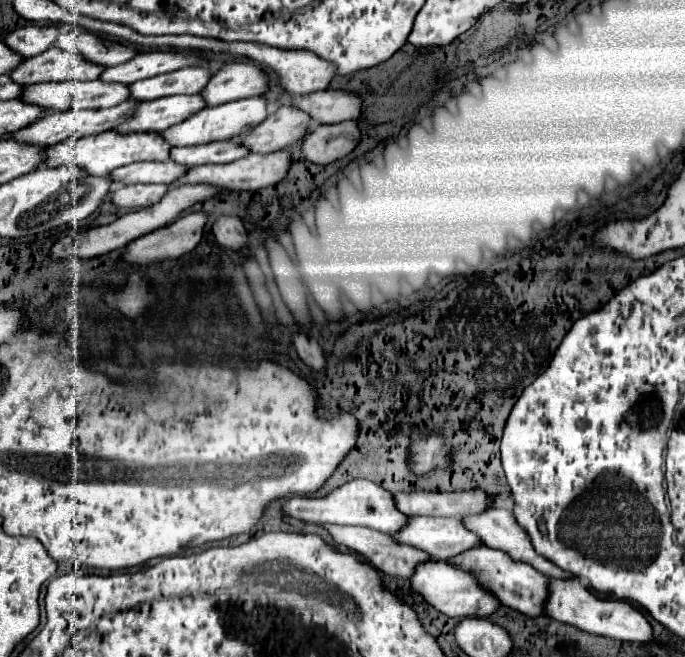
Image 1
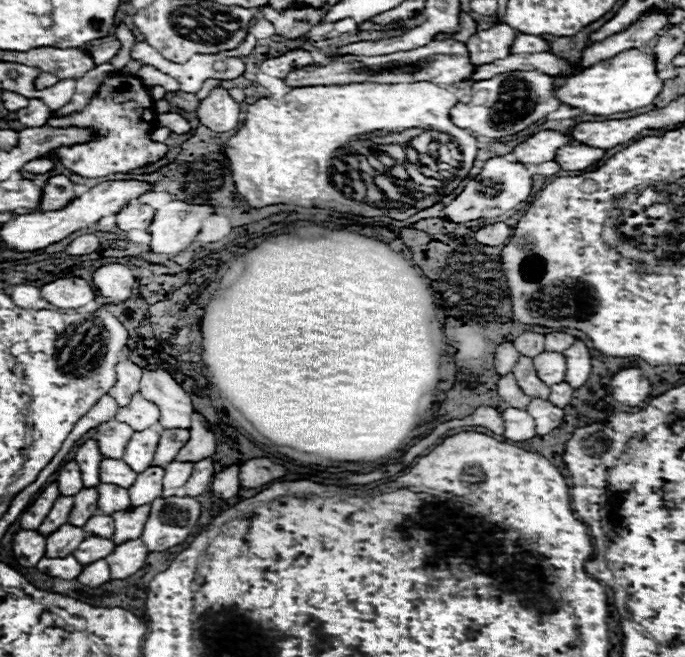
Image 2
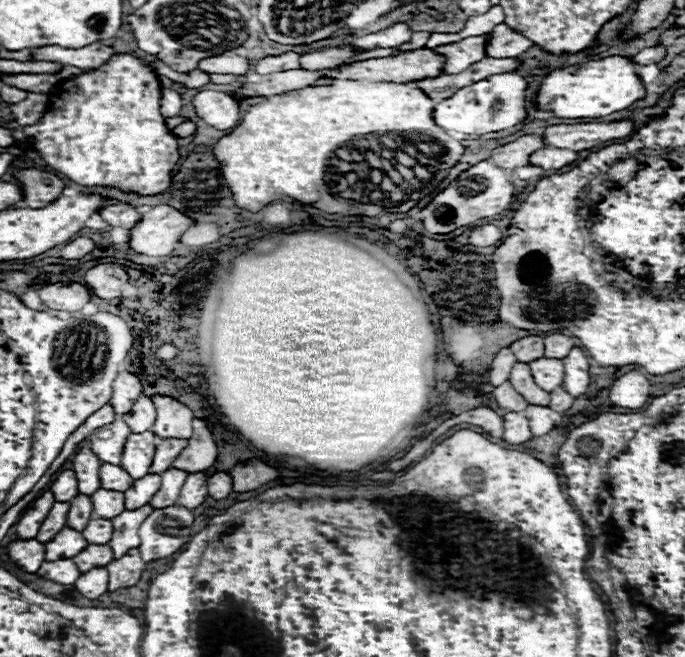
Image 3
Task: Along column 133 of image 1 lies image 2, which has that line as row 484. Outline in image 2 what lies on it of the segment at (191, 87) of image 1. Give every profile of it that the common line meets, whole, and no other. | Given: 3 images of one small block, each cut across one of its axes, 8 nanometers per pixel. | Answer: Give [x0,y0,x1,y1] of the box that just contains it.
[76,440,102,488]

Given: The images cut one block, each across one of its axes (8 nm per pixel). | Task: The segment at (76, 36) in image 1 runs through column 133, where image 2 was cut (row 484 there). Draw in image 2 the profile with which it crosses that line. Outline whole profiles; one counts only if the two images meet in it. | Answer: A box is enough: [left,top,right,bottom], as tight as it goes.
[20,482,60,530]

